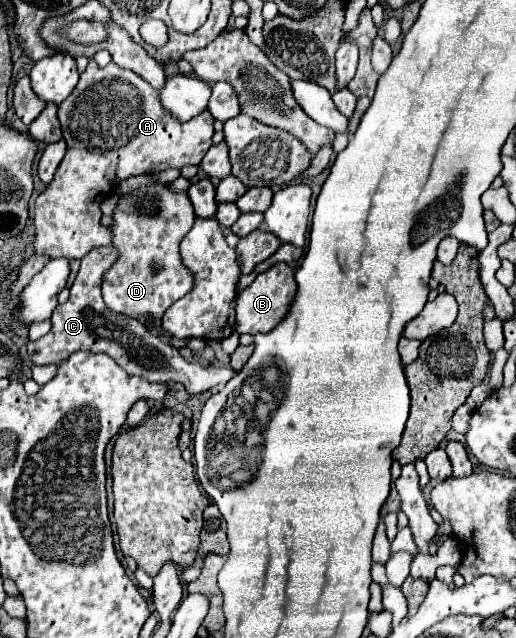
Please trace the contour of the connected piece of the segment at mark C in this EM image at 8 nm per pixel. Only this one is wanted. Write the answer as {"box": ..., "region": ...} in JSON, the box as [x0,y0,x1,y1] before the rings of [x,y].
{"box":[27,246,235,394],"region":[[[113,246],[93,248],[89,254],[81,258],[81,268],[71,286],[71,296],[65,304],[59,304],[51,316],[53,328],[39,340],[27,344],[27,352],[33,364],[61,364],[73,352],[103,352],[109,354],[127,374],[141,376],[149,382],[177,382],[183,384],[189,394],[199,394],[211,390],[213,386],[225,384],[235,374],[233,368],[213,368],[199,366],[183,360],[177,348],[165,344],[159,336],[147,332],[135,318],[123,316],[119,312],[111,312],[101,296],[101,280],[103,274],[115,264],[119,258],[119,250]]]}

